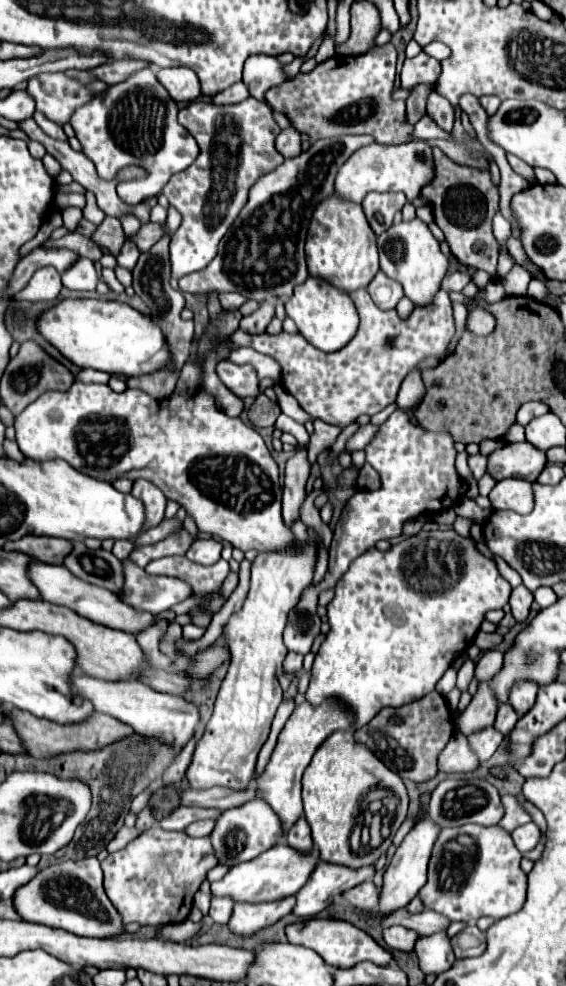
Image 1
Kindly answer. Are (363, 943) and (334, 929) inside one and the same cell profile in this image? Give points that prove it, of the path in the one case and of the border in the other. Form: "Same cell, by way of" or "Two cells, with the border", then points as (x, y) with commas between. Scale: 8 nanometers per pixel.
Same cell, by way of (352, 933)

